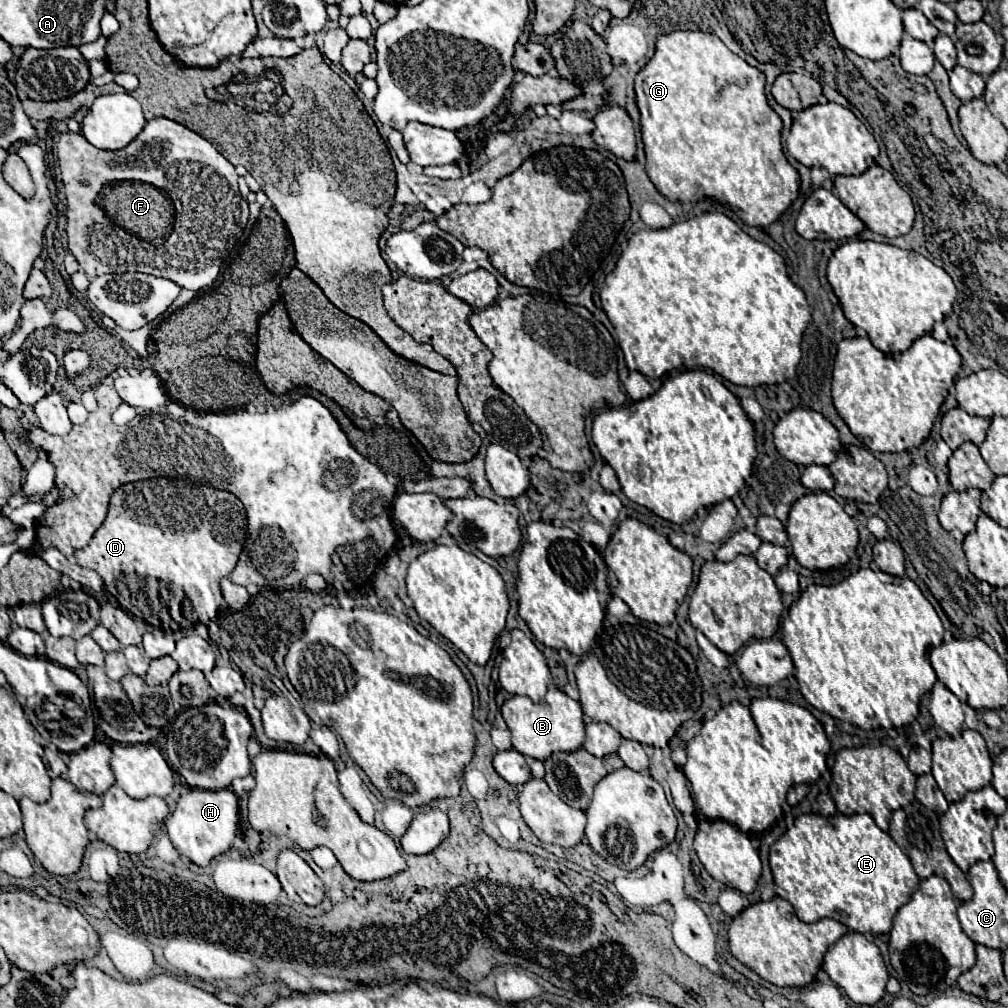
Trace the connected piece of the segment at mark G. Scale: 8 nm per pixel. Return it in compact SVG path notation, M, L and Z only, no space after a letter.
M676 31L660 35L654 57L634 80L644 151L646 173L654 187L668 201L696 203L704 197L728 205L752 227L768 227L798 197L800 175L786 161L780 131L782 119L766 101L766 77L760 69L734 55L716 35L702 31Z

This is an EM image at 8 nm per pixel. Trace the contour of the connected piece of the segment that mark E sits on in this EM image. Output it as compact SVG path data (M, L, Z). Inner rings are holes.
M836 813L832 817L822 815L800 815L772 847L770 847L770 867L774 875L776 895L790 901L798 919L804 923L816 923L820 919L836 919L852 931L866 935L886 935L892 929L892 919L906 901L918 889L918 875L912 869L910 859L902 853L902 849L892 841L888 833L884 833L874 819L864 815L842 815Z

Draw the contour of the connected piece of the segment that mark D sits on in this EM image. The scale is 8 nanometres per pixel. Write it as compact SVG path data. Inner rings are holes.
M154 477L120 485L110 497L106 521L92 541L74 555L78 565L100 573L100 577L108 573L114 579L116 573L124 573L134 599L146 601L136 573L160 581L168 579L172 598L179 599L176 593L182 591L184 598L192 601L194 624L207 624L218 619L224 603L220 579L236 567L244 541L246 511L236 495L186 479Z

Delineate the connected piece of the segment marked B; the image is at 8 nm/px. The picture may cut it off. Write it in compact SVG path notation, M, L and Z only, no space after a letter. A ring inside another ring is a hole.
M550 687L546 693L546 699L542 703L532 703L528 697L512 697L502 705L502 715L512 731L512 747L526 755L534 757L538 761L544 761L550 757L550 753L556 751L574 751L582 747L584 741L584 713L578 701L570 699L566 693L562 693L556 687Z

